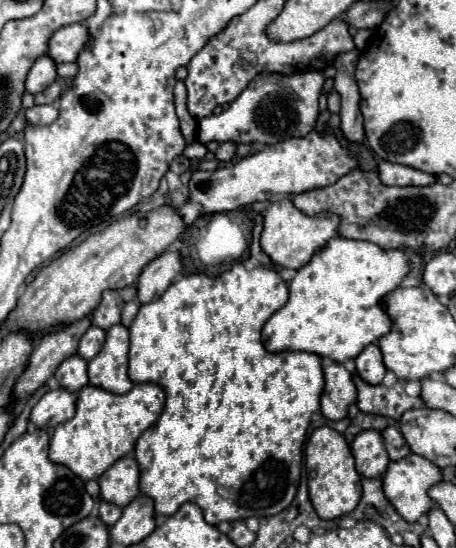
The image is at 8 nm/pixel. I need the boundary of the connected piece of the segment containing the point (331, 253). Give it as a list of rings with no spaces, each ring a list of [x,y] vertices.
[[[336,236],[326,248],[316,252],[312,260],[298,270],[294,280],[290,282],[290,300],[272,314],[272,318],[264,324],[262,342],[268,352],[282,350],[304,350],[318,354],[322,358],[332,358],[336,362],[344,362],[348,358],[356,358],[368,344],[376,342],[384,334],[390,332],[392,320],[386,314],[384,298],[396,290],[406,274],[410,272],[410,256],[406,248],[384,250],[378,244],[364,240],[350,240]]]

